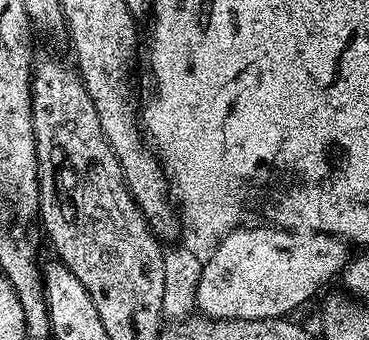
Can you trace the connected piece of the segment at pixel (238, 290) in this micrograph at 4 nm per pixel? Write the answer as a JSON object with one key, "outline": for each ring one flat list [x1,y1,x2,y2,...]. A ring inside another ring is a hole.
{"outline":[[268,223,243,225,233,229,215,245,216,249,204,261,197,289,196,305,205,315,216,318,258,319,285,317,304,304,330,279,343,272,350,259,349,244,343,238,319,231,281,229]]}

